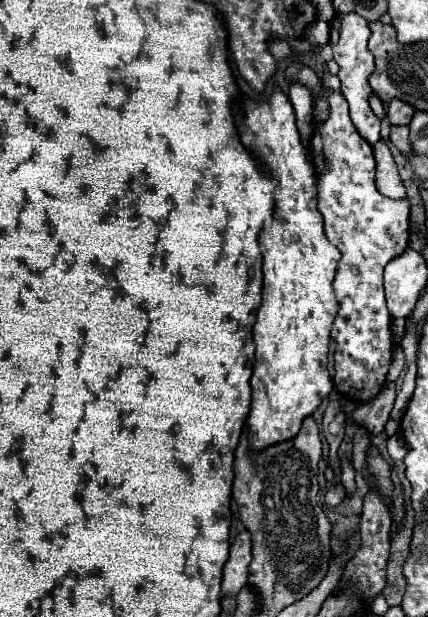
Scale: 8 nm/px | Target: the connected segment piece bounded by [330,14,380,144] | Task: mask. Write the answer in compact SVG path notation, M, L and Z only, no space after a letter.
M336 14L330 22L330 46L334 52L334 62L340 66L338 72L341 82L340 91L345 90L343 94L348 102L350 120L358 130L358 134L366 142L374 144L380 140L380 120L374 116L370 104L366 102L374 94L374 90L368 84L368 76L374 72L374 60L368 50L368 38L370 38L368 22L358 14Z

